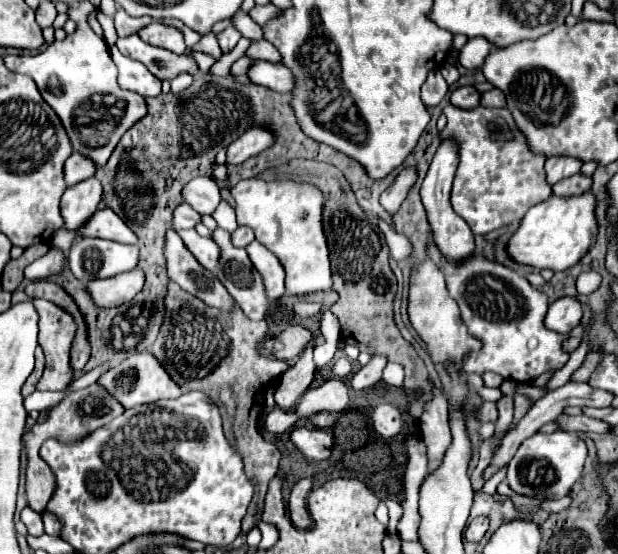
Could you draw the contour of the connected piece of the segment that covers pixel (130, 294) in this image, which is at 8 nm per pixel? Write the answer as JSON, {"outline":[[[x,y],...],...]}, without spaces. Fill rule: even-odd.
{"outline":[[[139,268],[113,278],[89,282],[89,292],[93,300],[105,308],[115,308],[133,300],[135,294],[141,292],[141,288],[143,288],[143,270]]]}

